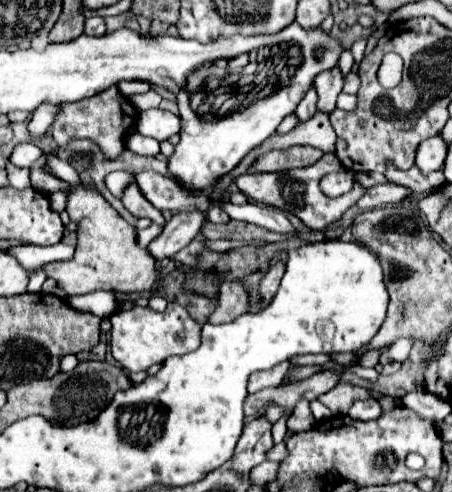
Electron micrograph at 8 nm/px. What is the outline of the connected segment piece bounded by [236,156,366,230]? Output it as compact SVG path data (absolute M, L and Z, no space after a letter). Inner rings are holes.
M324 156L306 168L294 168L294 170L284 170L284 172L254 172L254 174L242 174L236 178L236 186L240 188L240 192L244 192L246 196L250 196L254 202L262 202L268 206L276 206L284 212L292 212L294 216L298 216L310 230L320 230L336 220L340 220L340 216L354 206L358 200L364 195L366 189L363 188L354 178L352 189L338 197L337 199L326 198L318 186L318 170L324 170Z

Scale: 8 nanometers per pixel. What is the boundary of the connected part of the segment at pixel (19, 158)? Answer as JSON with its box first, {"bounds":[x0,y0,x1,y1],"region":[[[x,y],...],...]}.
{"bounds":[8,142,42,168],"region":[[[22,142],[22,144],[18,144],[18,146],[12,150],[12,154],[10,154],[8,160],[10,160],[14,166],[24,168],[24,166],[32,166],[40,156],[42,156],[42,150],[40,150],[34,142]]]}

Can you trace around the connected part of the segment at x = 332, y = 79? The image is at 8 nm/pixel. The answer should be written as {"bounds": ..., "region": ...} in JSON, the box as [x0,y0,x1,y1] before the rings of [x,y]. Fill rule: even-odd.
{"bounds":[314,66,342,114],"region":[[[332,66],[316,76],[314,88],[318,92],[318,110],[330,114],[336,108],[336,98],[342,92],[342,80],[340,66]]]}

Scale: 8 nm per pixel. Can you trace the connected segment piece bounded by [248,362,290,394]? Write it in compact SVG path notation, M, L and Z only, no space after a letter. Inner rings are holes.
M282 362L270 370L264 370L264 372L254 372L250 374L248 378L248 394L254 394L262 388L270 388L270 386L280 386L280 382L284 380L284 376L288 374L288 368L290 368L290 362Z

